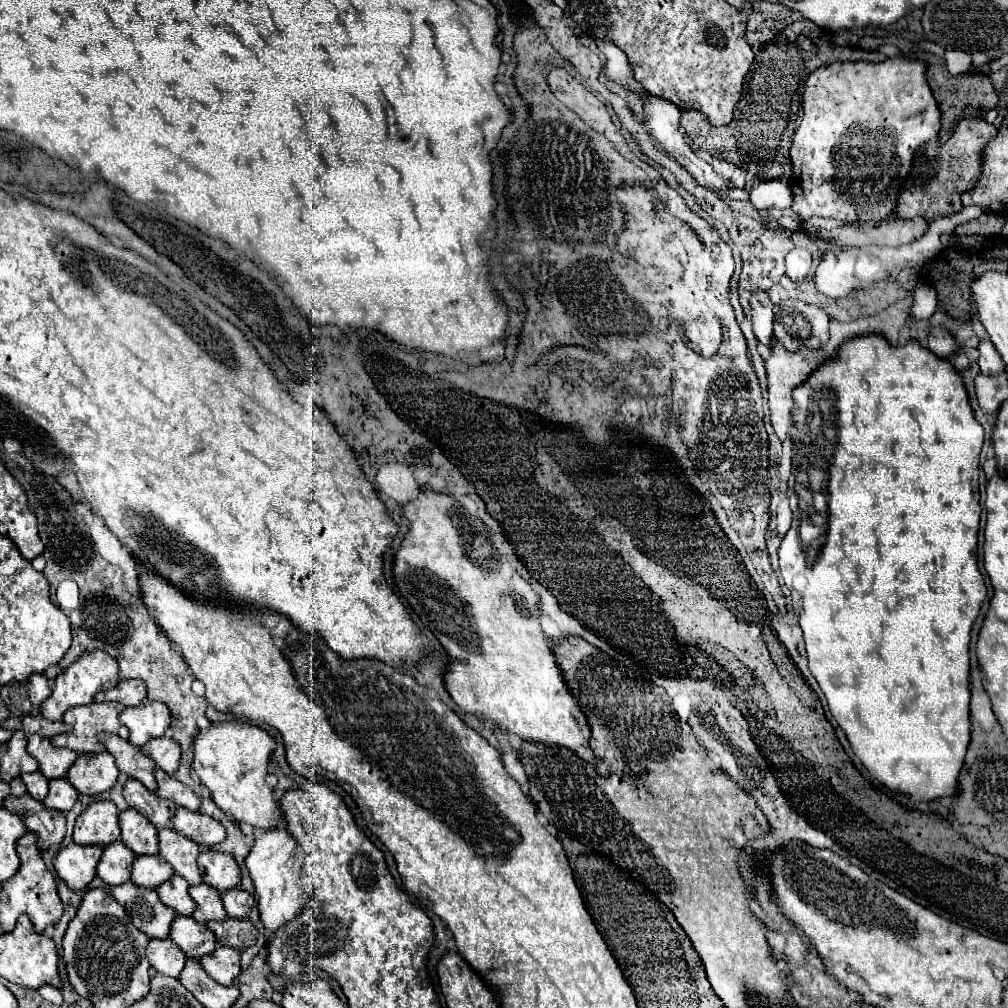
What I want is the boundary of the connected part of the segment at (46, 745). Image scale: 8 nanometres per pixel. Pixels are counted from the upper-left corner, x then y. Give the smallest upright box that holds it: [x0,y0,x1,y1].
[27,735,77,779]

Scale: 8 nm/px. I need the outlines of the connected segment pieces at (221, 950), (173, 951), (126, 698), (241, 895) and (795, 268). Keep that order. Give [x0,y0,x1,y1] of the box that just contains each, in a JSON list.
[[201,945,241,987],[147,939,187,977],[95,679,147,707],[221,887,255,919],[785,247,811,281]]

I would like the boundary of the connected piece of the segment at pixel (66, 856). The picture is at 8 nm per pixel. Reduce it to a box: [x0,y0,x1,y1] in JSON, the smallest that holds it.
[53,843,101,891]

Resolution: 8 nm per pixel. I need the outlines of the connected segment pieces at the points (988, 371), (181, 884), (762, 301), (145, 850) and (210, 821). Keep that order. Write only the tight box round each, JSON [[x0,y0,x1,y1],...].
[[977,341,1005,375],[157,875,195,917],[751,291,773,347],[119,809,157,855],[171,807,225,847]]

